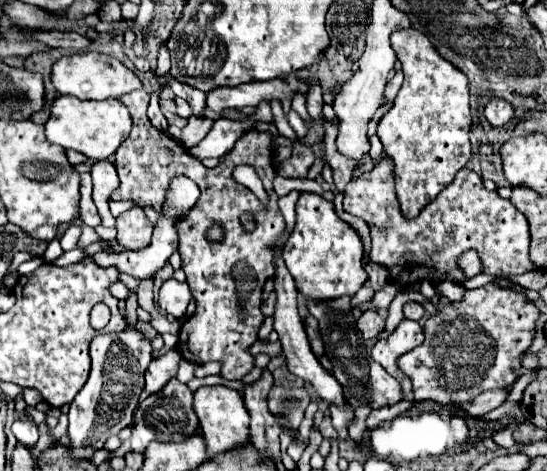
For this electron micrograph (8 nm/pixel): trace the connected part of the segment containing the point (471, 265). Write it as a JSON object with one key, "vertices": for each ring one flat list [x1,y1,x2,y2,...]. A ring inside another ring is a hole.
{"vertices":[[462,254,462,266,466,266,466,274,474,278,478,274,478,254]]}

